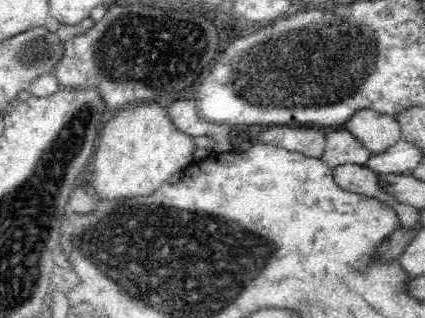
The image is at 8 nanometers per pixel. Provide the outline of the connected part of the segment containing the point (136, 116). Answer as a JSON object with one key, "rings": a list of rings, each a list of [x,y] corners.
{"rings":[[[138,103],[118,112],[104,125],[100,146],[92,157],[93,182],[100,200],[150,196],[182,166],[192,161],[193,139],[176,129],[166,117],[166,103]]]}

